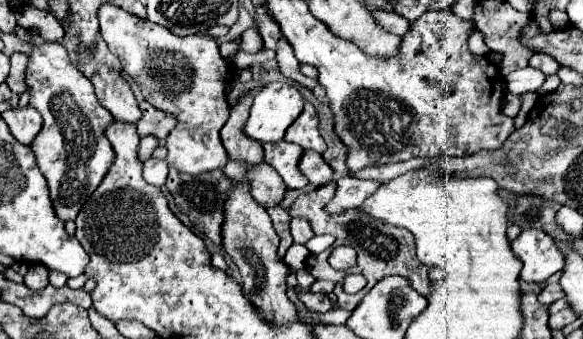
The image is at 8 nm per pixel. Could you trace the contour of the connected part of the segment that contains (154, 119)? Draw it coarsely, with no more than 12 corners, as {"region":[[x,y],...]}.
{"region":[[140,103],[138,135],[160,141],[176,127],[176,115]]}

